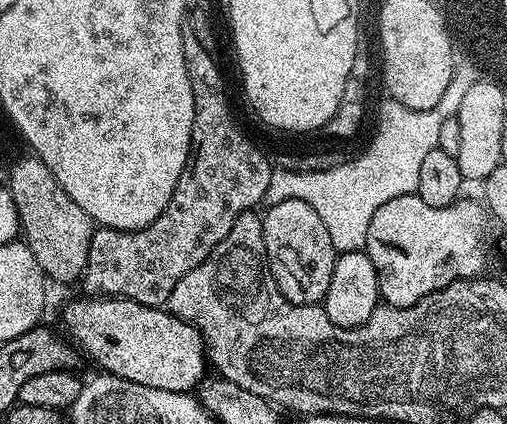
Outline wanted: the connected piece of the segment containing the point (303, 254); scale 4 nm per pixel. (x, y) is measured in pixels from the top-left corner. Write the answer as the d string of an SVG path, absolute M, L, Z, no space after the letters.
M285 199L285 203L270 206L262 214L263 234L267 248L267 262L271 264L271 273L275 277L277 287L285 299L294 305L317 305L322 302L323 296L329 291L329 279L333 279L333 267L337 256L333 247L333 239L329 239L329 231L325 231L325 223L321 223L321 215L309 207L301 199Z

